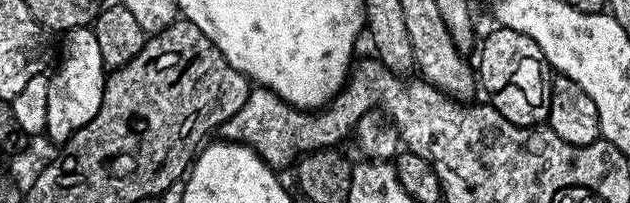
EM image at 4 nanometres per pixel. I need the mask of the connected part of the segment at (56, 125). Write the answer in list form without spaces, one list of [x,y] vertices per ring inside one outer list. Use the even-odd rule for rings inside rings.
[[[94,27],[74,28],[62,37],[63,61],[47,81],[47,127],[45,136],[59,146],[66,145],[73,133],[81,130],[101,110],[103,87],[107,84],[108,73],[101,62],[101,49],[97,47]]]

